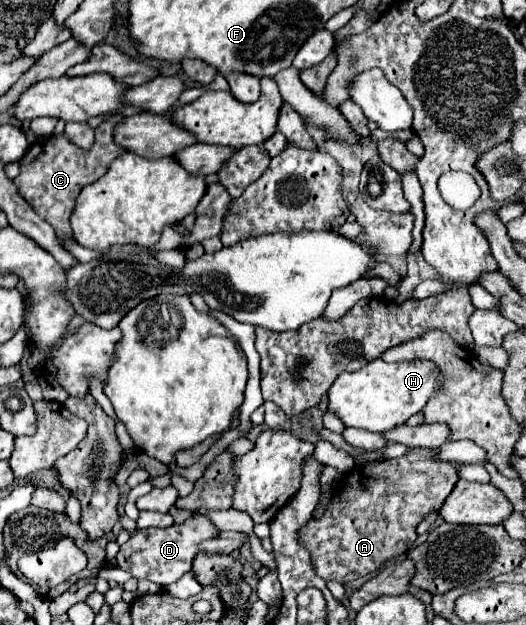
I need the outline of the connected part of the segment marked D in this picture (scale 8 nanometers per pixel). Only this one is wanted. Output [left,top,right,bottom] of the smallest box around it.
[116,513,222,587]

